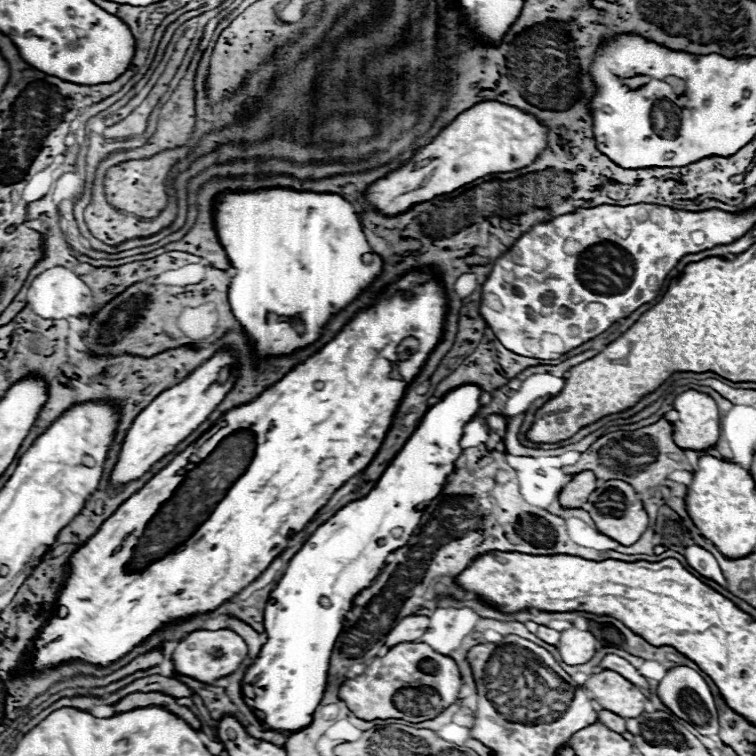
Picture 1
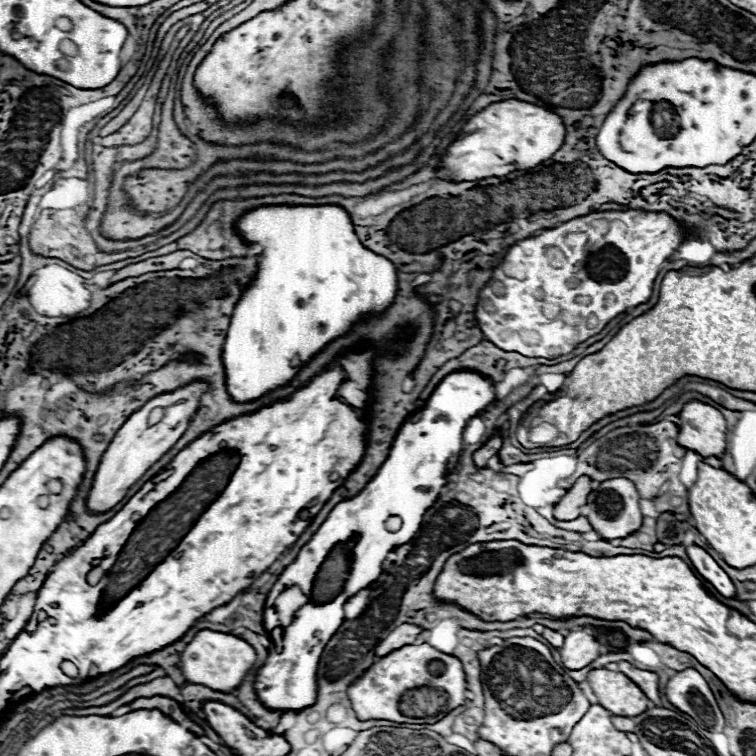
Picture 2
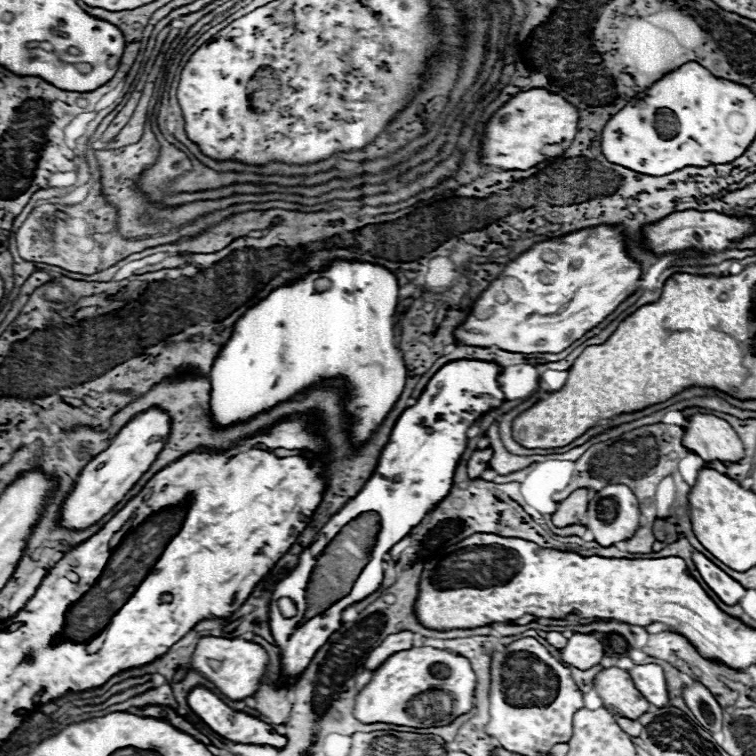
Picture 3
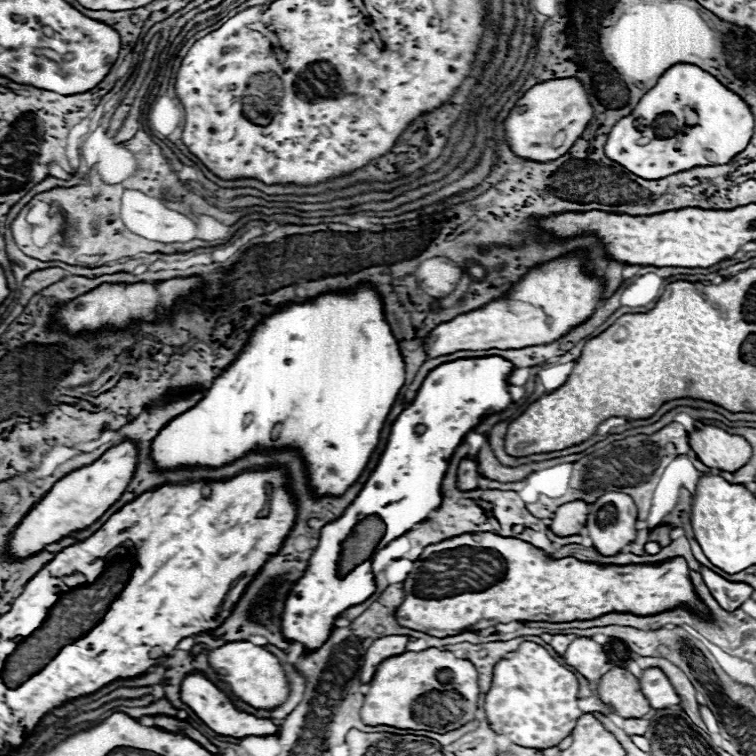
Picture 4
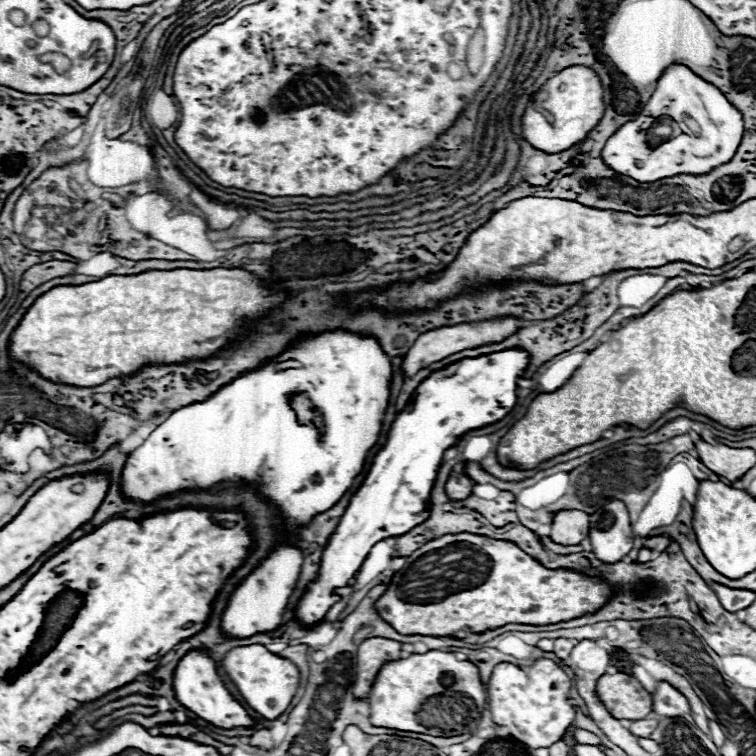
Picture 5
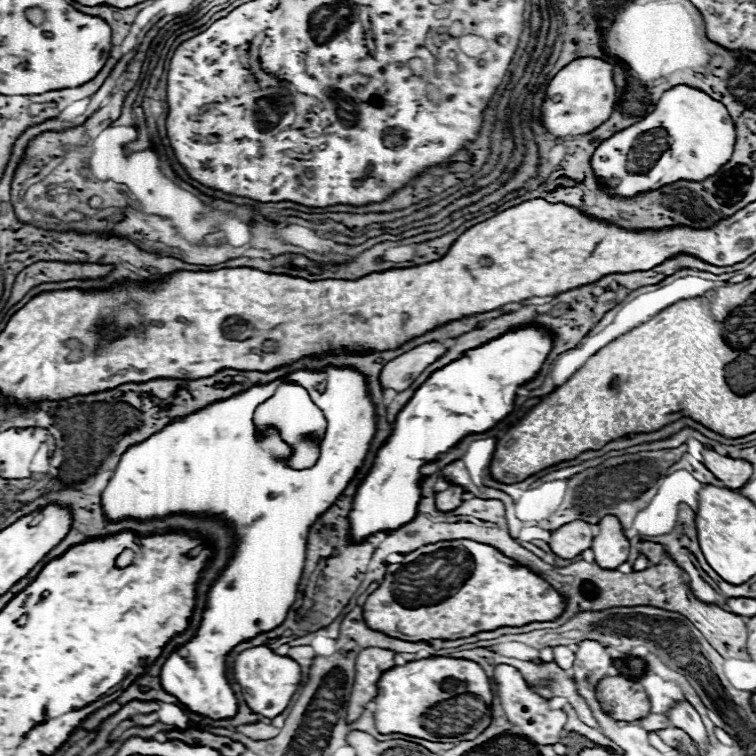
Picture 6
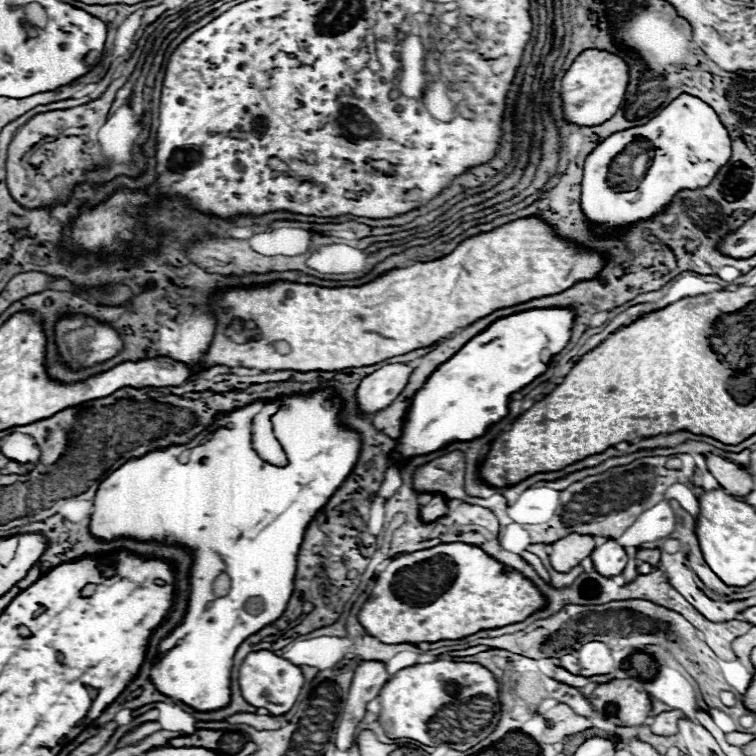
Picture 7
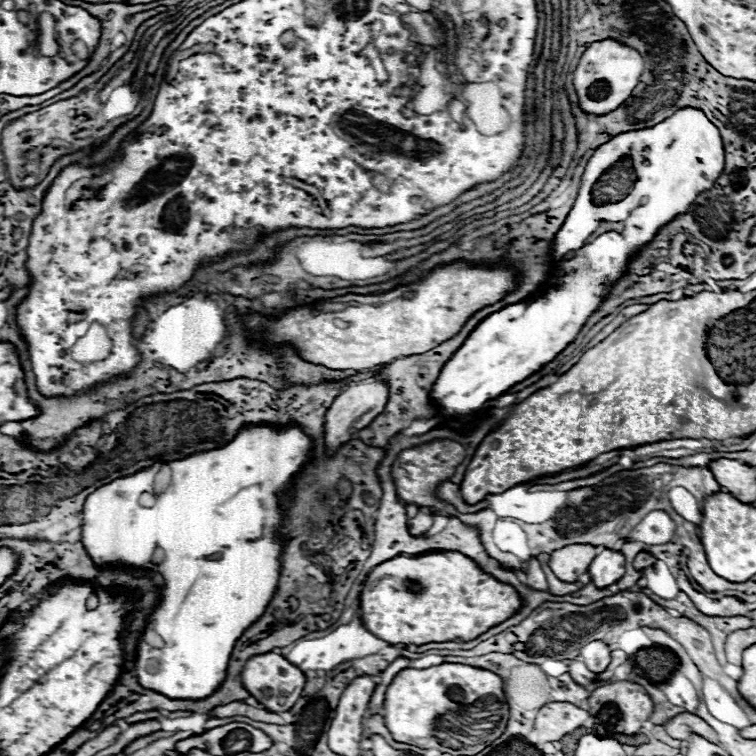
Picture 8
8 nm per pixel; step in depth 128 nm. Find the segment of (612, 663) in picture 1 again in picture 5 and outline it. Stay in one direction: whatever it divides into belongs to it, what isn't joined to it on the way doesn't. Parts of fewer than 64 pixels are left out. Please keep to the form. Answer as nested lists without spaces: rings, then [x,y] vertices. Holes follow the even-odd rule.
[[[660,682],[658,688],[652,692],[652,700],[654,700],[654,712],[658,712],[660,716],[682,716],[682,714],[690,714],[690,704],[688,700],[668,682]]]

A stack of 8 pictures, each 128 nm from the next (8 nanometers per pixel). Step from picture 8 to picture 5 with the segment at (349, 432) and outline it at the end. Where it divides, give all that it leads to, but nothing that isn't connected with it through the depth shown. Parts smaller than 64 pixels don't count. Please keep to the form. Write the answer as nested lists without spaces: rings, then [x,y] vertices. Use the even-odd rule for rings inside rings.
[[[506,316],[506,318],[494,318],[494,320],[482,320],[482,322],[470,322],[470,324],[454,324],[454,326],[446,326],[446,328],[434,328],[426,334],[422,334],[414,346],[410,348],[410,352],[404,358],[404,374],[410,378],[414,376],[418,370],[430,366],[432,362],[444,360],[446,356],[452,356],[454,352],[462,352],[462,350],[470,350],[470,348],[478,348],[482,344],[494,344],[494,342],[502,342],[504,338],[508,338],[510,334],[514,334],[518,328],[522,328],[526,324],[526,320],[522,318],[514,318],[514,316]]]

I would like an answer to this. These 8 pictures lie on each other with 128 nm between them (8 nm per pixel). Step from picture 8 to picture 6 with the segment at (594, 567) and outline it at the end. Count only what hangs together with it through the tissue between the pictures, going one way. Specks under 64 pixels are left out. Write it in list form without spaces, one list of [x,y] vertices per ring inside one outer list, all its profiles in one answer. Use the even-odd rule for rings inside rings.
[[[604,516],[598,522],[598,534],[594,536],[592,552],[600,568],[616,570],[628,558],[630,542],[624,536],[622,524],[616,516]]]

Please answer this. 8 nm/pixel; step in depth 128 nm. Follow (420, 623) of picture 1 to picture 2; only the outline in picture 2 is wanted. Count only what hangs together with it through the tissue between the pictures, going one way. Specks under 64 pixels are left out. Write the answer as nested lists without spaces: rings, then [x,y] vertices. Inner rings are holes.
[[[400,624],[398,628],[394,628],[394,632],[390,632],[390,636],[386,636],[386,640],[382,640],[376,648],[378,656],[386,656],[392,650],[398,650],[404,644],[414,644],[416,636],[422,632],[420,626],[416,624]]]

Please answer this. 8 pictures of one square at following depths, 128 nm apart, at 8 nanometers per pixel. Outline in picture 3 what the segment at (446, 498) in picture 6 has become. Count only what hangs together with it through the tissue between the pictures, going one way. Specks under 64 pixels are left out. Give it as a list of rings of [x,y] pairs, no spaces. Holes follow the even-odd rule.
[[[484,448],[484,450],[476,450],[472,456],[470,456],[470,460],[468,460],[468,476],[470,478],[478,478],[480,474],[482,474],[482,470],[488,466],[488,462],[490,462],[490,458],[492,458],[492,448]]]

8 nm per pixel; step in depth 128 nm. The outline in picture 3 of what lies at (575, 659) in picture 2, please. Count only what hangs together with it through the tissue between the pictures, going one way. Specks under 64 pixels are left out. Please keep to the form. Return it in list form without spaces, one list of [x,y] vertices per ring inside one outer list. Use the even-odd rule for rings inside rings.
[[[574,632],[568,638],[568,644],[560,652],[562,652],[562,662],[580,670],[592,668],[604,656],[602,644],[592,634],[578,634],[578,632]]]

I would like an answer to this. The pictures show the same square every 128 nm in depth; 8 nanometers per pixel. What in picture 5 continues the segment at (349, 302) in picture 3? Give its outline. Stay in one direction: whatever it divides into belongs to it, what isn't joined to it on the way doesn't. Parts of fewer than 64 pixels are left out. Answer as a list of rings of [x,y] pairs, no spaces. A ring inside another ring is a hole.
[[[346,330],[312,334],[292,344],[276,358],[270,358],[254,372],[244,372],[238,380],[224,384],[218,392],[214,392],[214,396],[172,412],[150,432],[144,444],[130,454],[122,470],[122,492],[136,502],[154,502],[156,498],[170,496],[178,490],[214,488],[222,482],[230,484],[238,480],[246,480],[250,484],[258,482],[262,486],[262,494],[286,516],[288,528],[308,524],[312,516],[332,508],[352,486],[354,478],[364,470],[366,456],[380,436],[382,418],[390,402],[392,374],[392,360],[374,336],[350,334]],[[286,360],[300,362],[300,368],[280,368]],[[290,392],[306,392],[308,398],[322,410],[322,438],[316,426],[298,424],[296,412],[288,404]]]

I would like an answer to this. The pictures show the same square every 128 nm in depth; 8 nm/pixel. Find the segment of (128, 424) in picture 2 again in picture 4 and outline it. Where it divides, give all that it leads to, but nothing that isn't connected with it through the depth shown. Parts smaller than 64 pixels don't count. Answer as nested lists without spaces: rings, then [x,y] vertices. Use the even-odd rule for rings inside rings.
[[[124,440],[110,450],[106,450],[96,462],[82,466],[62,480],[58,480],[52,490],[28,512],[22,524],[16,528],[10,540],[10,552],[16,558],[26,558],[34,552],[44,550],[44,546],[58,542],[60,538],[76,532],[78,528],[88,528],[94,524],[126,490],[138,466],[138,446],[132,440]]]

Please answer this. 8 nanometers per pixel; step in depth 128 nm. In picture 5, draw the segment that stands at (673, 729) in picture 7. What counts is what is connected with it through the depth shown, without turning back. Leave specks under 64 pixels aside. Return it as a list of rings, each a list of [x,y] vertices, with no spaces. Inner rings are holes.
[[[632,720],[632,722],[628,722],[628,730],[634,732],[636,736],[648,738],[654,732],[656,724],[658,724],[658,720]]]

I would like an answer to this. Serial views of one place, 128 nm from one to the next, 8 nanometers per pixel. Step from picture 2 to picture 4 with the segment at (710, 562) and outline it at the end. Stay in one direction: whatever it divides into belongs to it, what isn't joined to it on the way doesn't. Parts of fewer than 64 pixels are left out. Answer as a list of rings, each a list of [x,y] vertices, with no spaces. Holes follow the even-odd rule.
[[[700,566],[702,568],[702,578],[706,580],[706,586],[710,588],[712,596],[718,600],[718,604],[722,608],[726,608],[728,612],[736,610],[746,598],[752,596],[752,588],[748,584],[734,584],[726,578],[722,578],[720,574],[712,572],[710,568],[706,566]]]

